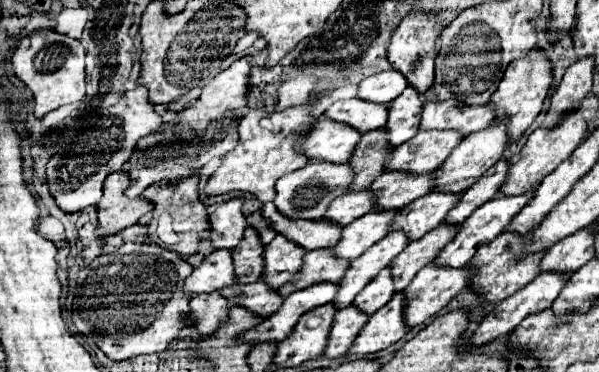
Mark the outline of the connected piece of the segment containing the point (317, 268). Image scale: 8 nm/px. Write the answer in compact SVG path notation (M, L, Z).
M330 248L312 250L306 254L306 262L302 262L302 270L298 270L298 274L290 282L286 282L286 286L282 286L278 292L286 298L296 290L304 290L320 282L336 284L338 278L342 278L342 274L346 272L346 268L348 268L348 260L334 258Z

